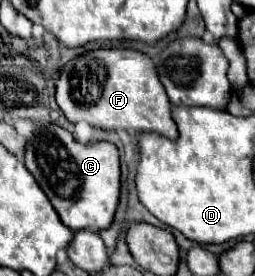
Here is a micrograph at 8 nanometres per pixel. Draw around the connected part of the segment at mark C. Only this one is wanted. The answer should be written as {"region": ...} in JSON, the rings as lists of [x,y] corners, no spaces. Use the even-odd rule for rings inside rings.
{"region":[[[57,124],[35,126],[33,138],[25,144],[25,166],[47,194],[61,222],[77,232],[91,228],[95,232],[107,228],[119,202],[119,152],[111,142],[77,142],[65,128]]]}

